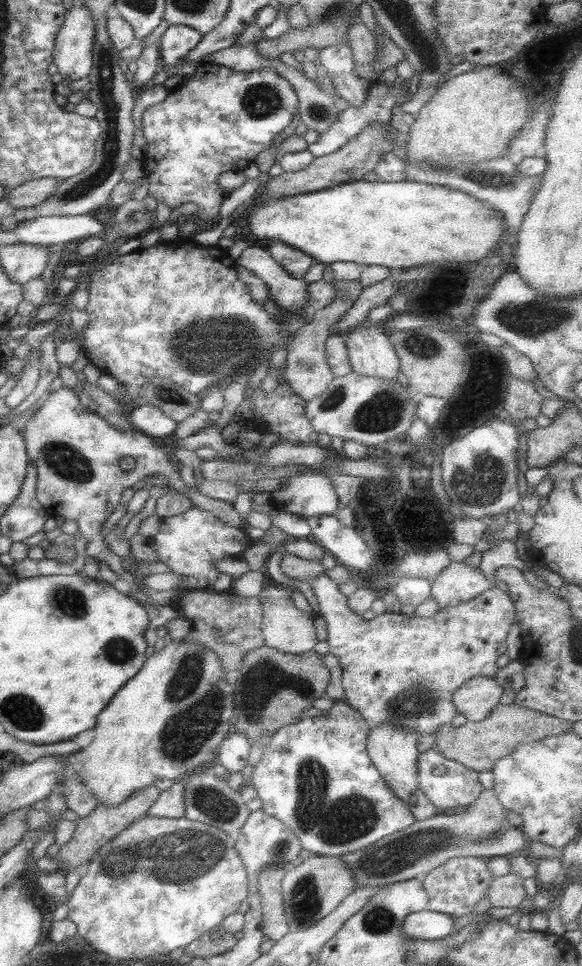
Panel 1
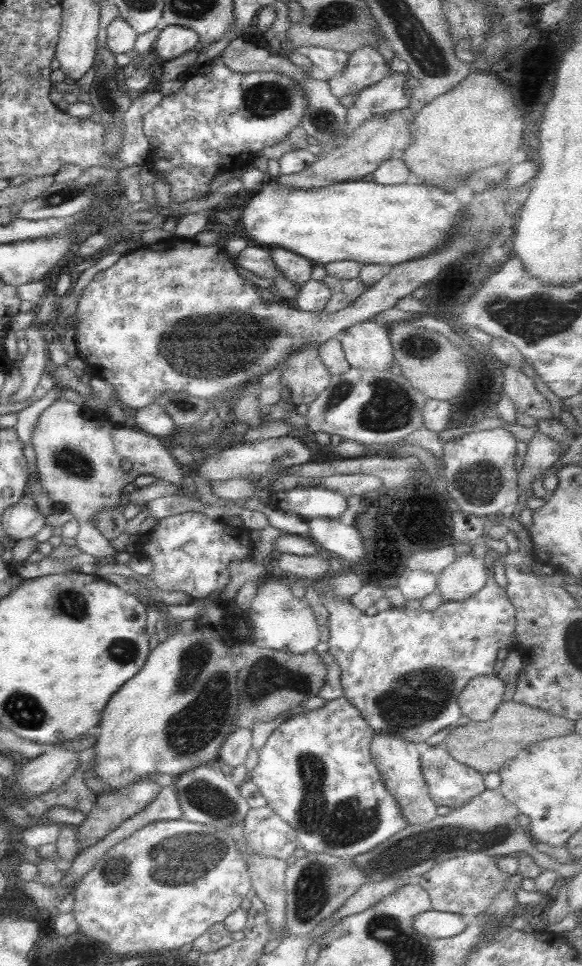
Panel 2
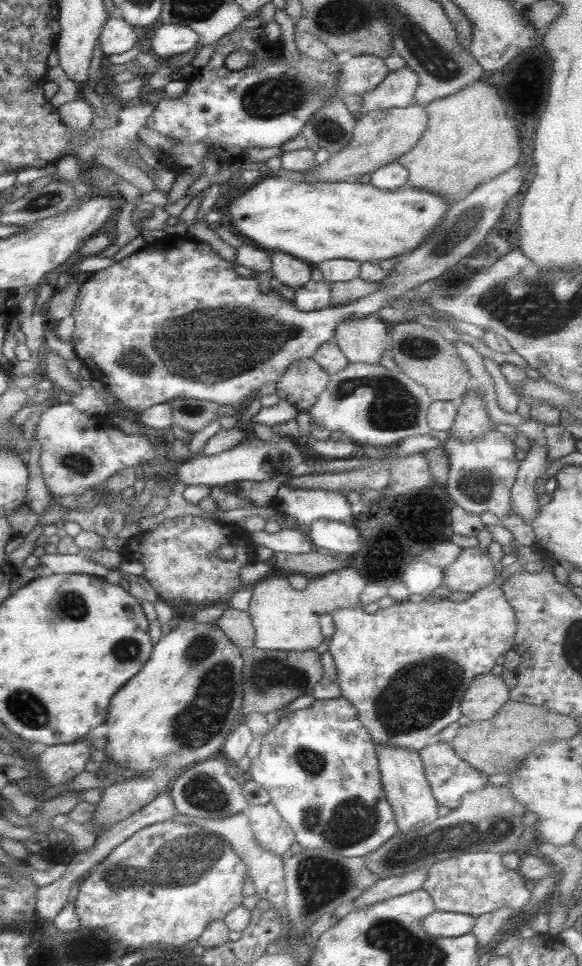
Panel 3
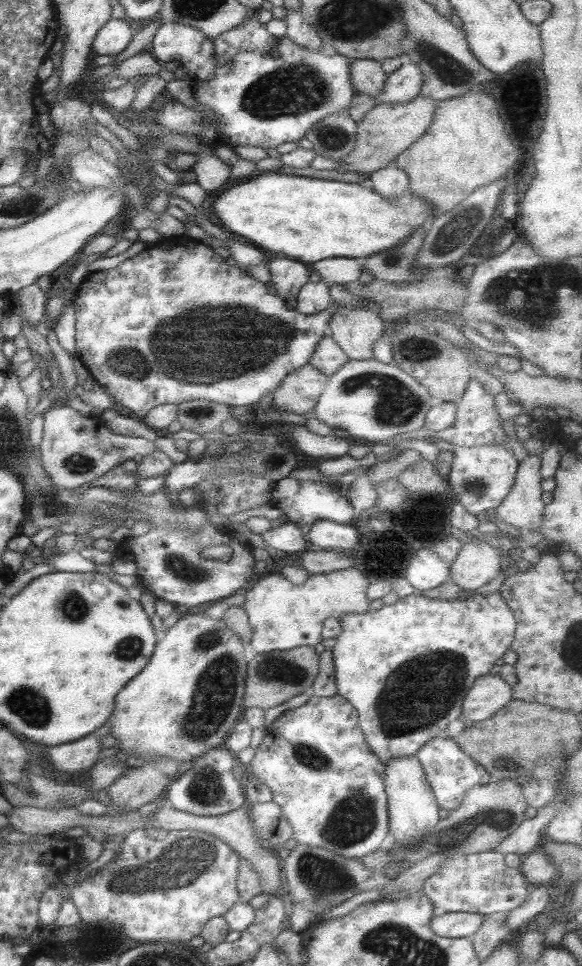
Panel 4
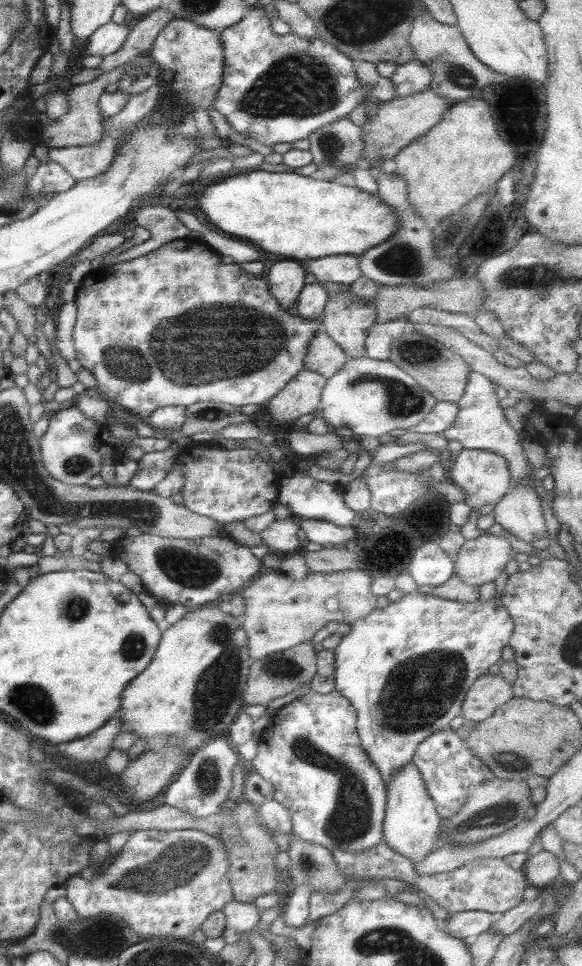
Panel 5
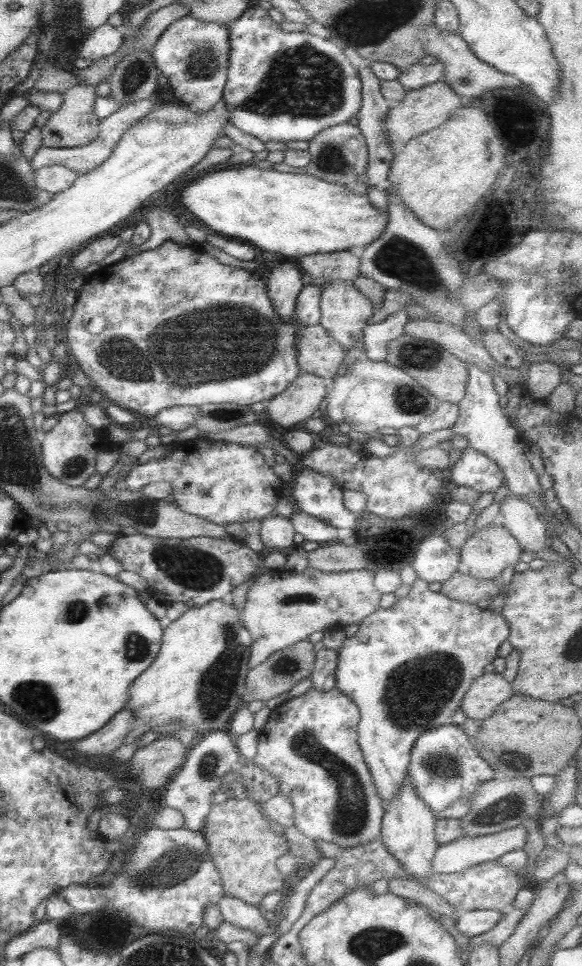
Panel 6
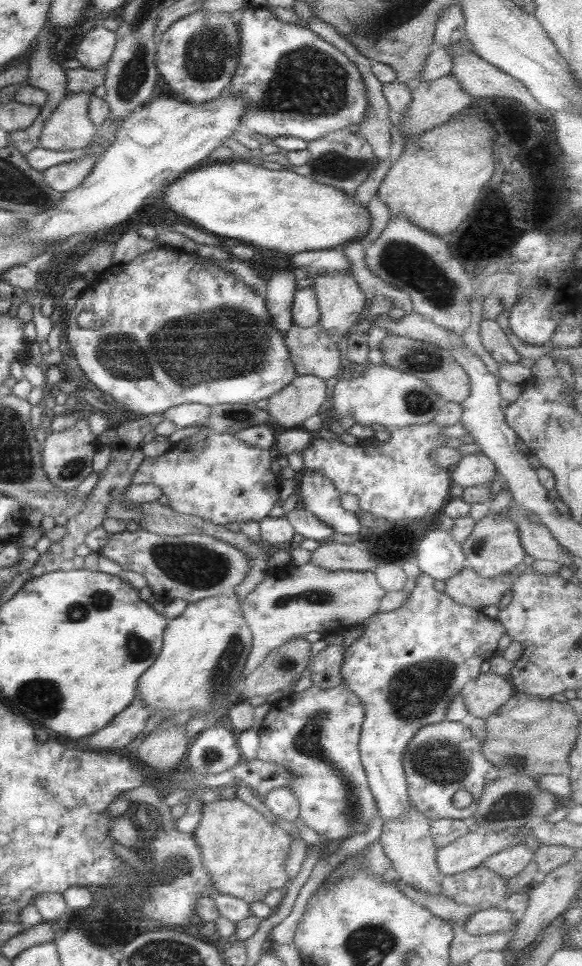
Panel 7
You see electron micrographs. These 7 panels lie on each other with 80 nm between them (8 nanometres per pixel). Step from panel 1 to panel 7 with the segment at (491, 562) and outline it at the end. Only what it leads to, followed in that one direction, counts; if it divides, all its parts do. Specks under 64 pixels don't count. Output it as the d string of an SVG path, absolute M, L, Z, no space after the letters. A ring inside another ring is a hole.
M419 574L401 606L386 613L372 614L366 620L361 635L348 646L343 646L341 683L355 695L363 707L358 755L381 820L400 817L410 807L406 793L406 776L402 767L402 754L407 743L422 726L444 720L451 700L462 693L479 674L481 662L489 661L495 656L503 633L504 628L496 618L490 619L483 615L481 610L460 605L445 594L435 592L431 578Z

